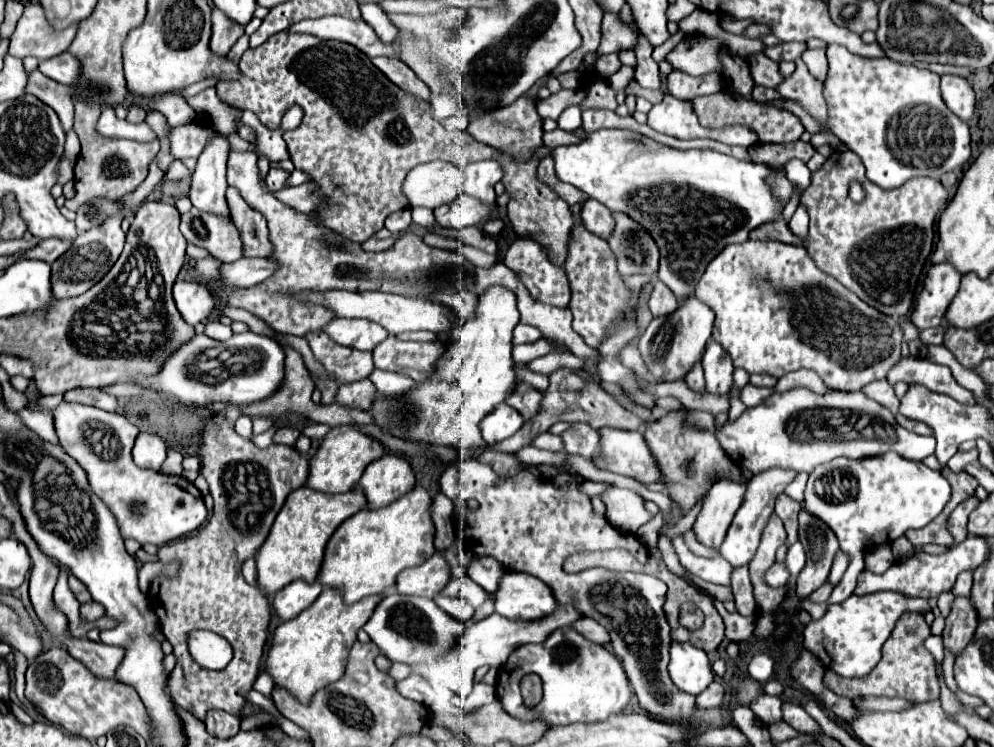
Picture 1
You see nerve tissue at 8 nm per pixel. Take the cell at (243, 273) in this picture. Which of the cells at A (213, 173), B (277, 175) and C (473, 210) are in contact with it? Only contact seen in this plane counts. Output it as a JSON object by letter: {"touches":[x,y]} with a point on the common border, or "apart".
{"A":"apart","B":"apart","C":"apart"}

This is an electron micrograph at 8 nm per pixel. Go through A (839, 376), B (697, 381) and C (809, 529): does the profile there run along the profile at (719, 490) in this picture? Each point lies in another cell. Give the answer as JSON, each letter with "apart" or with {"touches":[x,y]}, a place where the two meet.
{"A":"apart","B":"apart","C":"apart"}

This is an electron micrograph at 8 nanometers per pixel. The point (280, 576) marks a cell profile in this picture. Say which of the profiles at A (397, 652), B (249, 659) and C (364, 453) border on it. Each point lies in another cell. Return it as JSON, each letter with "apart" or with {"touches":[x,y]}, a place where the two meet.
{"A":"apart","B":{"touches":[275,518]},"C":{"touches":[328,492]}}

